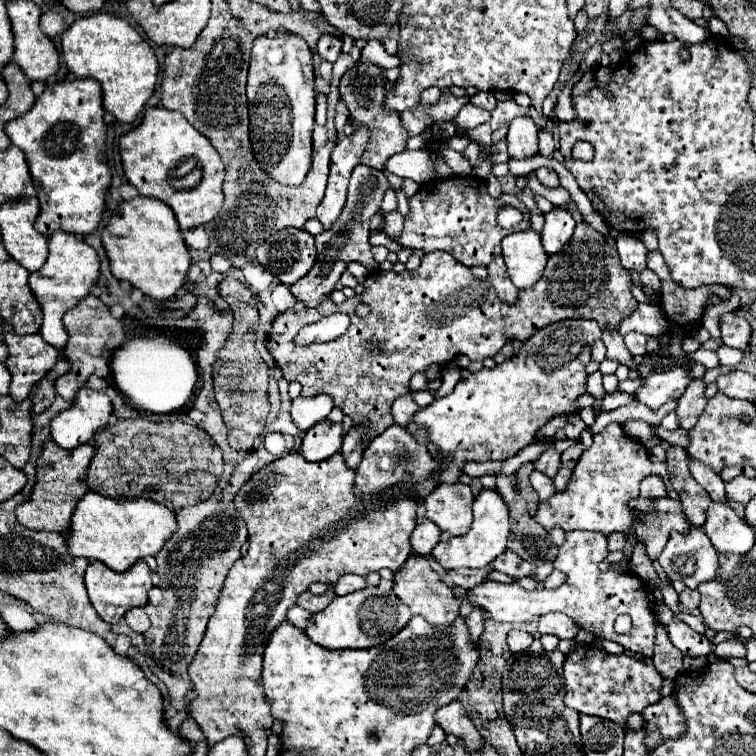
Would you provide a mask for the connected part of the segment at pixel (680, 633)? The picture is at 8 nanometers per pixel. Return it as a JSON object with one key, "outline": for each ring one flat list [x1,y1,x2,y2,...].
{"outline":[[673,617,673,621,669,625,665,625,667,629,667,637,669,641,683,653,683,655,689,655,689,657,697,657,697,655,703,655,707,657,711,653,711,645,709,641,705,639,705,635,693,631,687,623,683,623,681,619]]}

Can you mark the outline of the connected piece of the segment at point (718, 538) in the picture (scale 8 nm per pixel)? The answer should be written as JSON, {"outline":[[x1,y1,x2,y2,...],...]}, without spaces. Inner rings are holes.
{"outline":[[711,501,703,531,719,553,745,555,755,545,753,527,741,519,729,503]]}

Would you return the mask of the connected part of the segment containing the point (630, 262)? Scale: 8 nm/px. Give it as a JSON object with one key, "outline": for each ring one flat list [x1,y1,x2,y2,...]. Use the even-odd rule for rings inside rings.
{"outline":[[619,235,615,239,617,243,617,253,621,259,621,265,629,271,643,271,647,267,647,249,643,241,637,235]]}

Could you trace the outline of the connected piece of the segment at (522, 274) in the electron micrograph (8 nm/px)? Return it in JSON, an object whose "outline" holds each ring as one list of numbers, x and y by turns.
{"outline":[[527,229,503,239,503,259,513,285,517,289,527,289,543,277,549,255,543,251,539,233]]}

